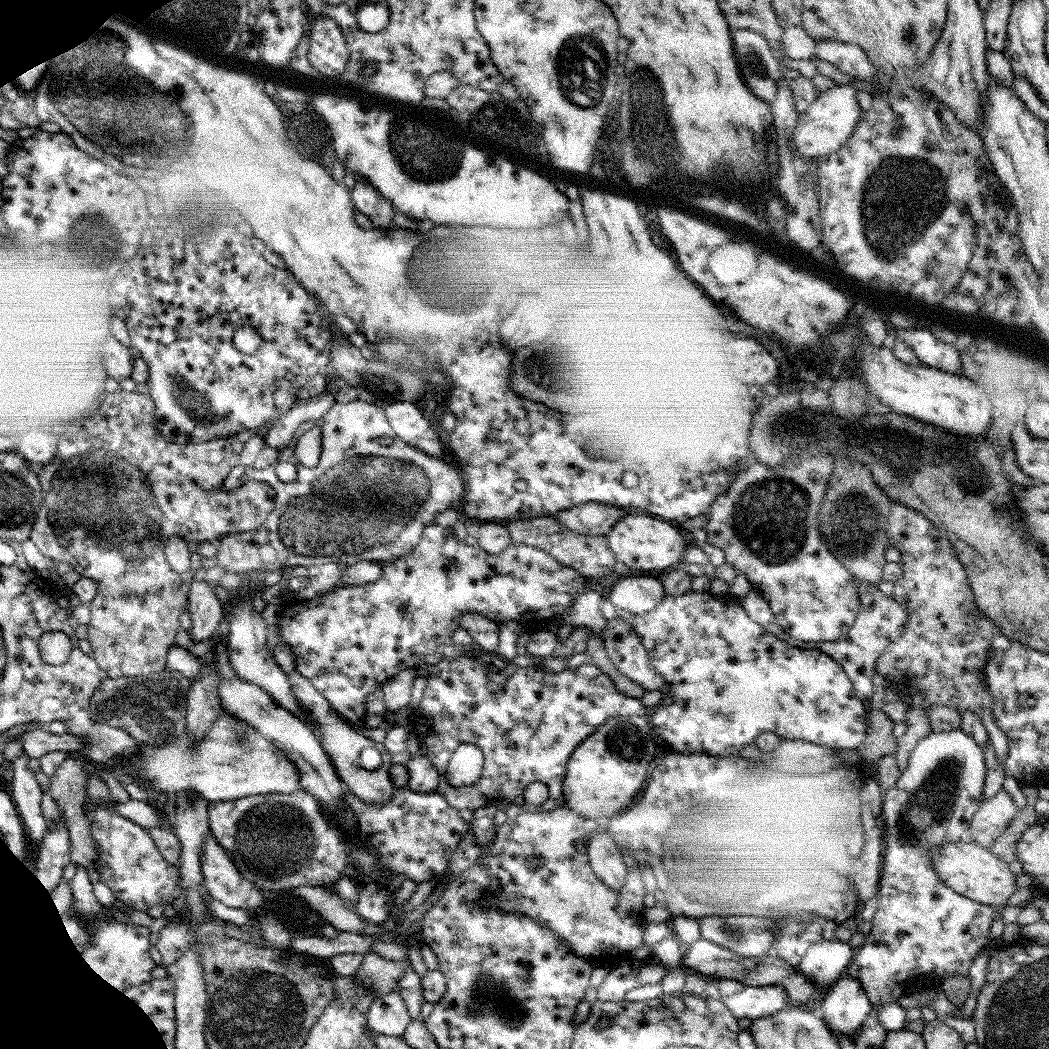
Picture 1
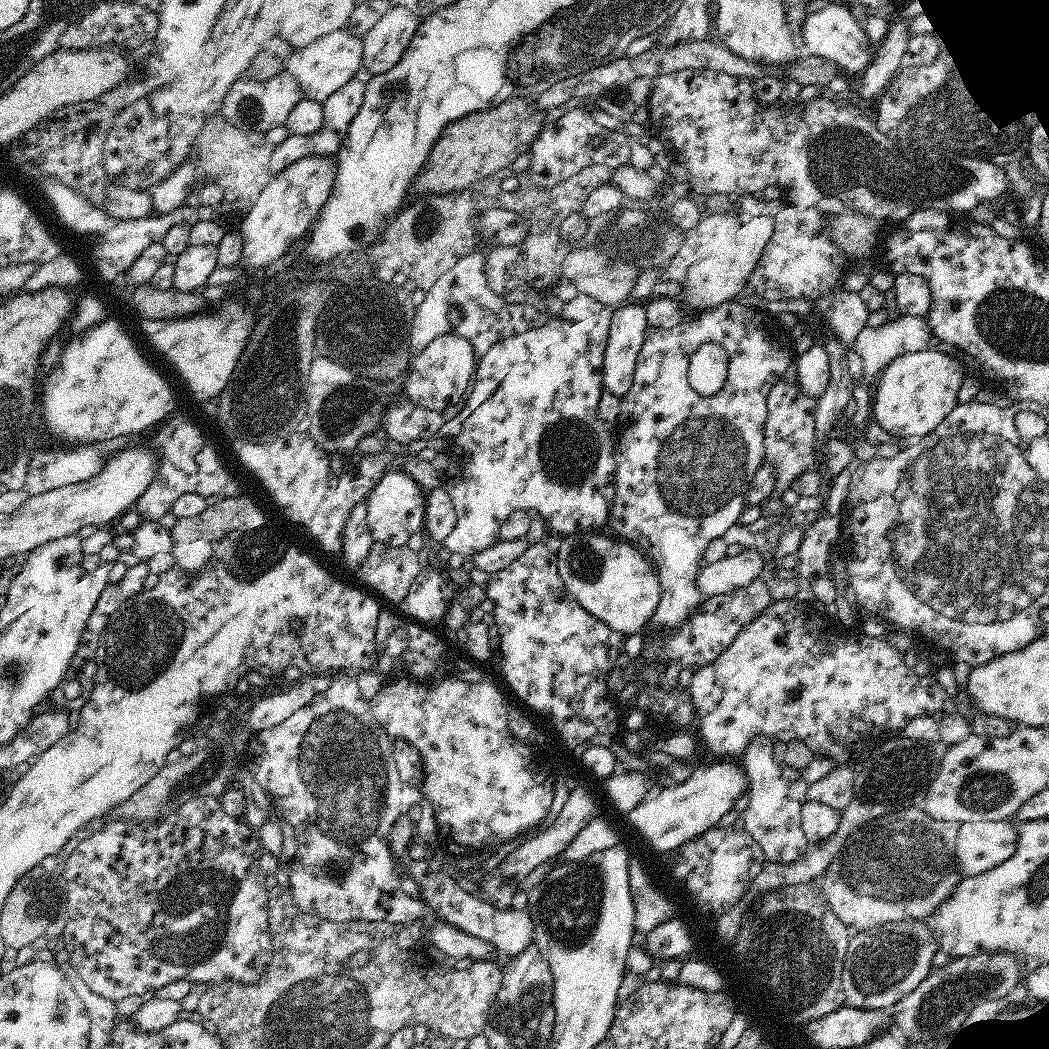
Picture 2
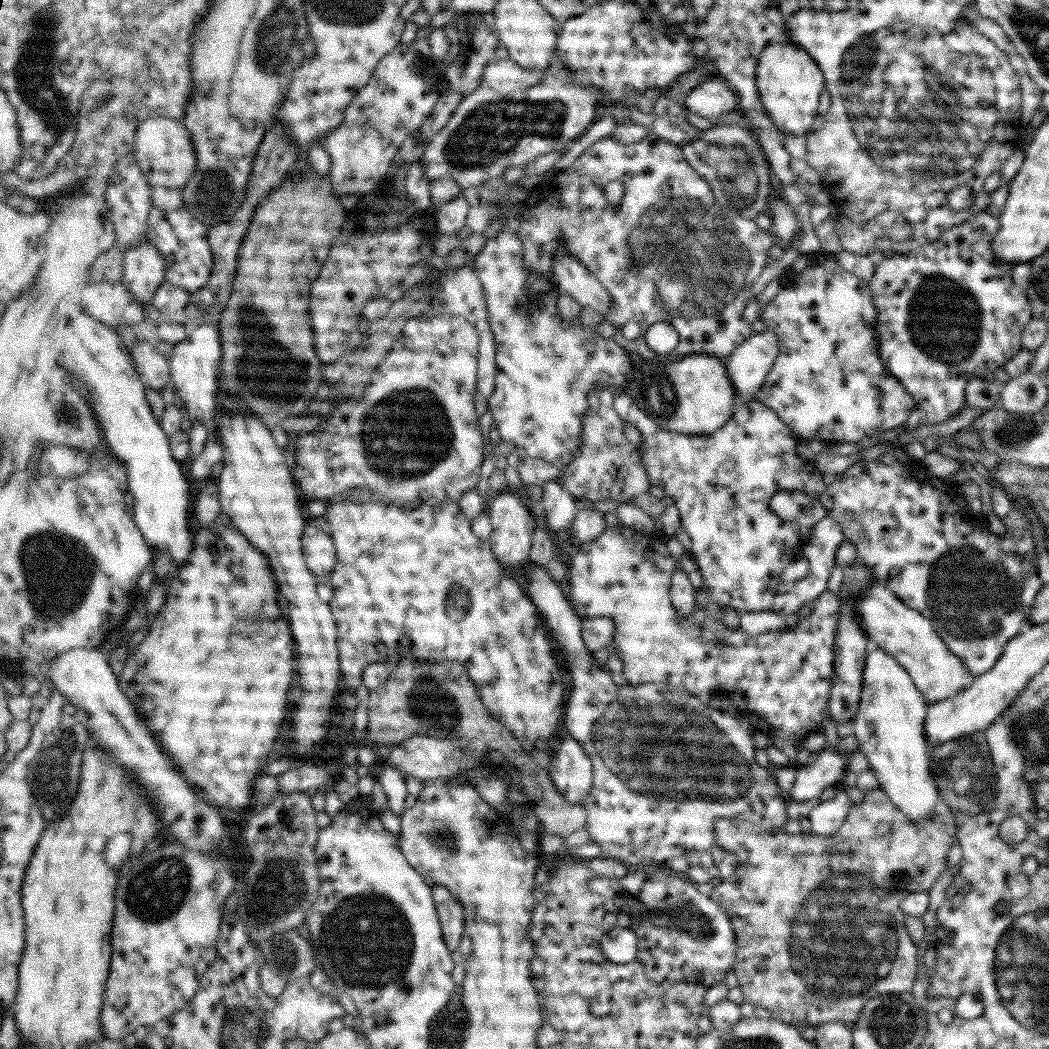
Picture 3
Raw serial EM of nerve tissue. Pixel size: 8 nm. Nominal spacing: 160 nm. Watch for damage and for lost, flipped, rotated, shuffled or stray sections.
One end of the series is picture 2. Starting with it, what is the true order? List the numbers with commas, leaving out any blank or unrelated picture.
2, 1, 3

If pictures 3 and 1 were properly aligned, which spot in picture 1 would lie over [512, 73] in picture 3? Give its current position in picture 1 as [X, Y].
[976, 841]

